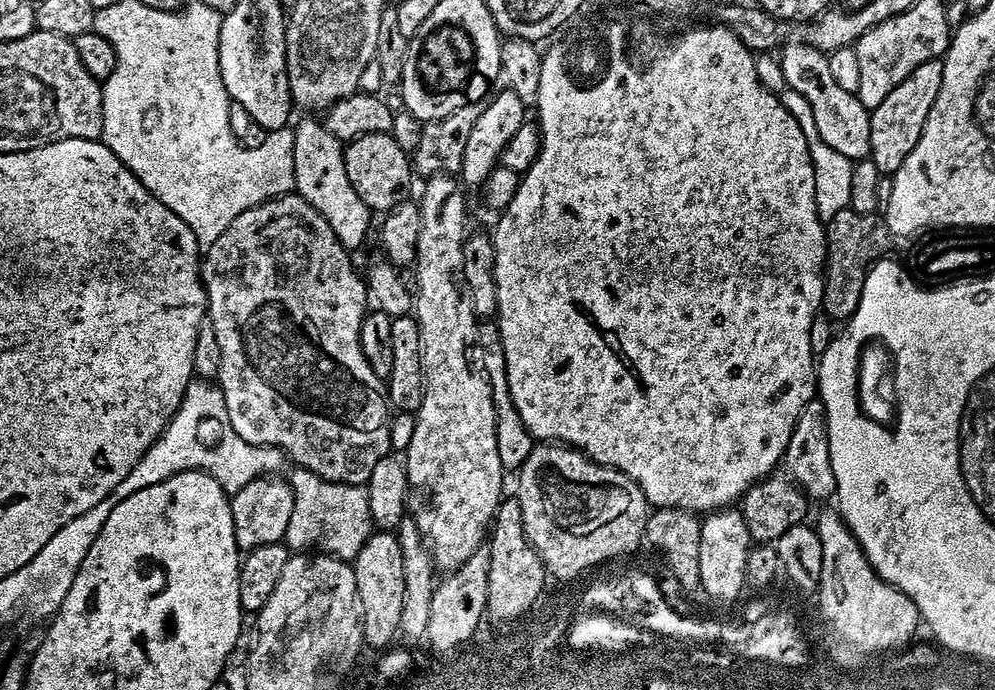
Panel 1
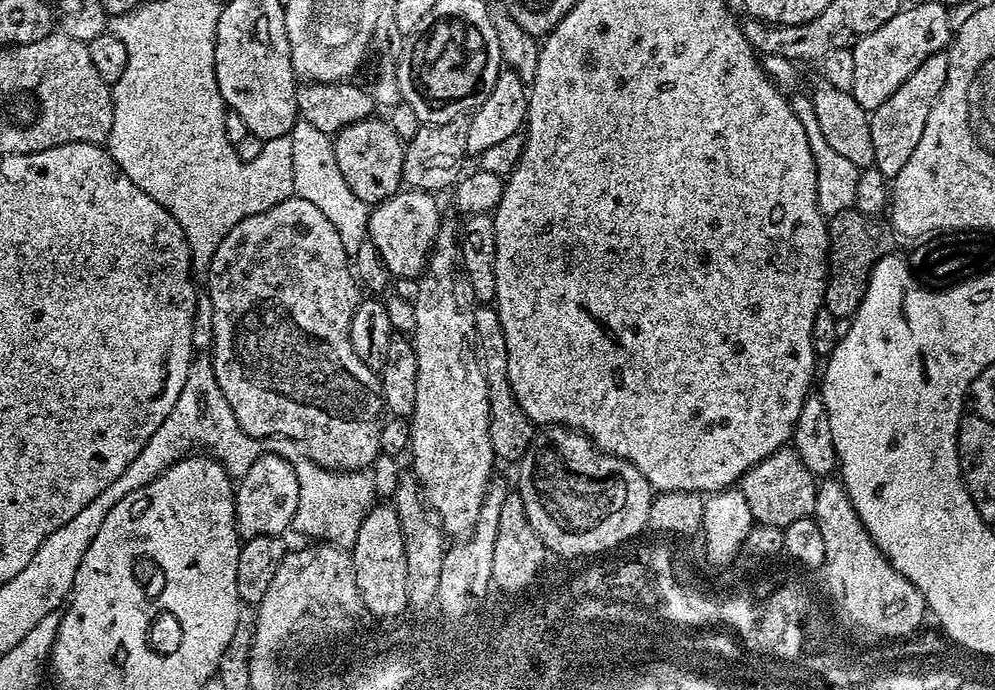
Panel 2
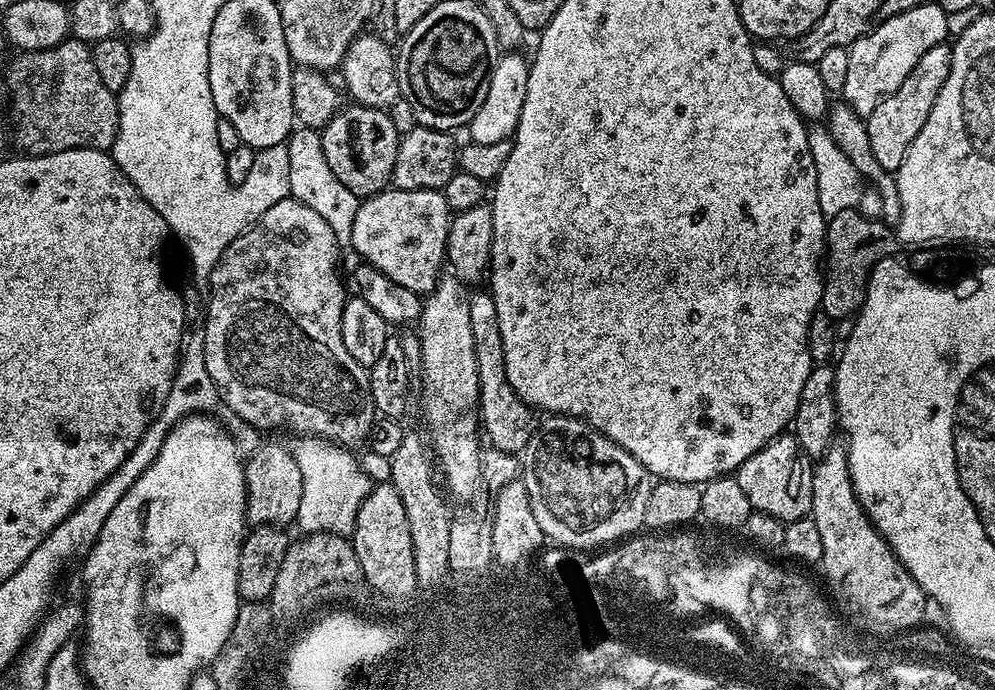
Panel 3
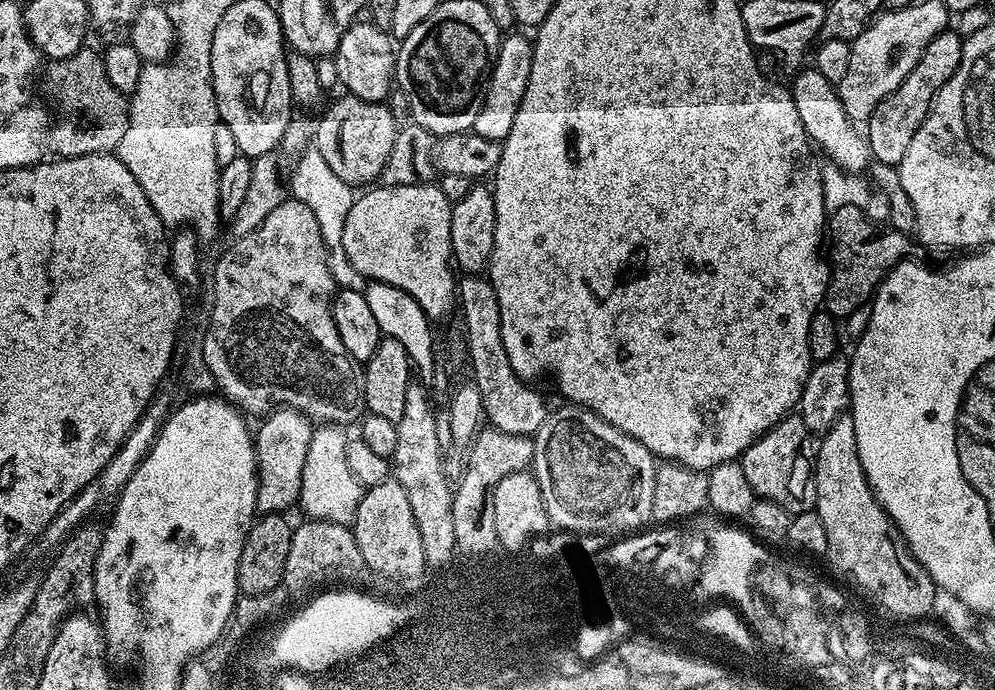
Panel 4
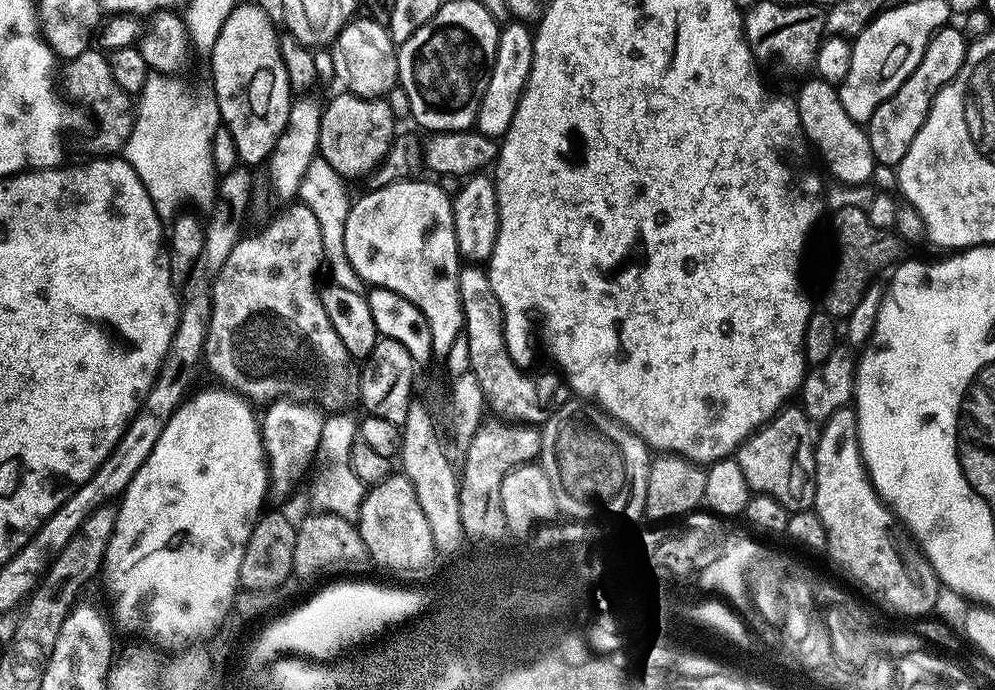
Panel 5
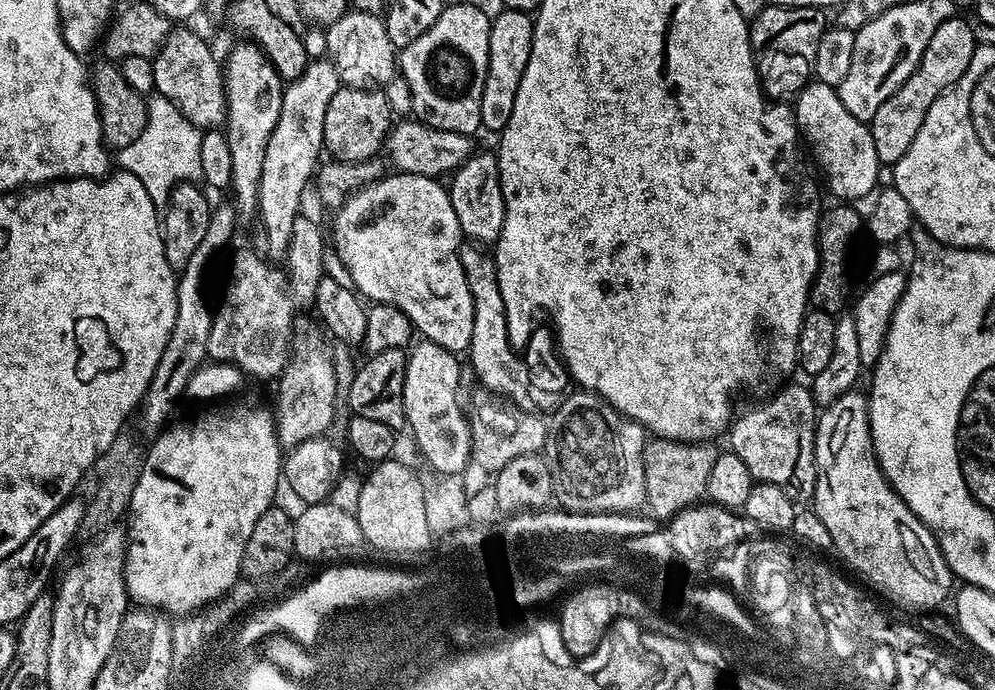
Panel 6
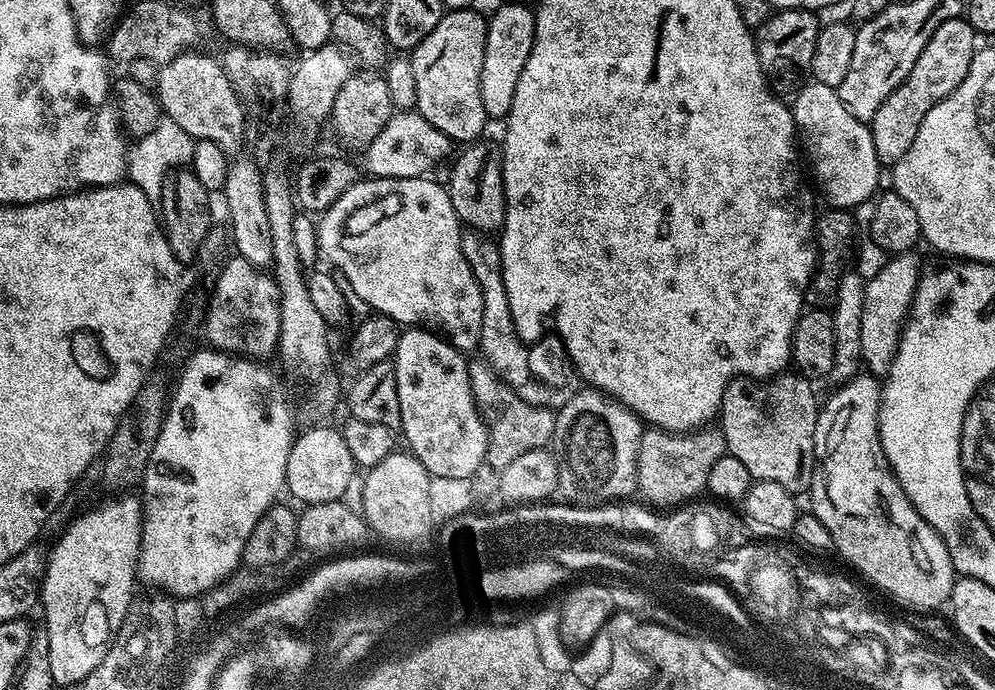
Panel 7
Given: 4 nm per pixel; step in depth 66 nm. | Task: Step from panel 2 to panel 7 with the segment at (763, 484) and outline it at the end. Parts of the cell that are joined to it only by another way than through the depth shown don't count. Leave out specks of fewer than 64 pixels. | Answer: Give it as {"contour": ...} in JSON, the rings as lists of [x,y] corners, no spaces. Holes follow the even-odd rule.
{"contour":[[[785,370],[767,378],[738,376],[726,386],[718,413],[718,427],[721,434],[726,438],[727,455],[738,458],[738,462],[742,462],[742,466],[746,466],[746,470],[750,470],[753,481],[778,482],[780,486],[786,486],[786,490],[790,490],[794,494],[801,494],[800,492],[807,493],[811,489],[812,477],[816,474],[816,423],[820,417],[820,408],[818,407],[818,400],[816,404],[816,392],[812,389],[812,384],[813,381],[809,377],[797,374],[792,370]]]}

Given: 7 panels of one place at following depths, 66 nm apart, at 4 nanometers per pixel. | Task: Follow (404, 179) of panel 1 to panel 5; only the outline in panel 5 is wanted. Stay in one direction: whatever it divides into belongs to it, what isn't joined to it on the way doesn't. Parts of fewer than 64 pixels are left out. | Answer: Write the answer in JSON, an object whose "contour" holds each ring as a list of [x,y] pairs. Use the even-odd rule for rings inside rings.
{"contour":[[[341,91],[341,96],[323,105],[322,126],[320,127],[320,150],[318,156],[333,167],[340,177],[365,177],[376,168],[378,162],[390,150],[397,135],[397,117],[392,115],[387,99],[358,97],[352,92]]]}

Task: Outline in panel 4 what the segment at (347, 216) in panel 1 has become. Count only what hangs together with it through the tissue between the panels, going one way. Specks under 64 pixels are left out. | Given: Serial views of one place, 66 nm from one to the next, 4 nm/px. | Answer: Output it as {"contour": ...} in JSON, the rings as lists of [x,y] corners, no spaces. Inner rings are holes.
{"contour":[[[310,146],[307,151],[301,153],[296,163],[298,164],[292,176],[292,188],[290,184],[290,192],[293,199],[301,201],[318,220],[324,244],[328,248],[333,283],[340,288],[363,292],[368,285],[367,279],[346,258],[346,250],[342,243],[346,215],[352,209],[352,204],[356,197],[353,187],[342,182],[334,174],[334,170],[330,169],[325,158],[322,157],[321,152],[315,146]]]}

